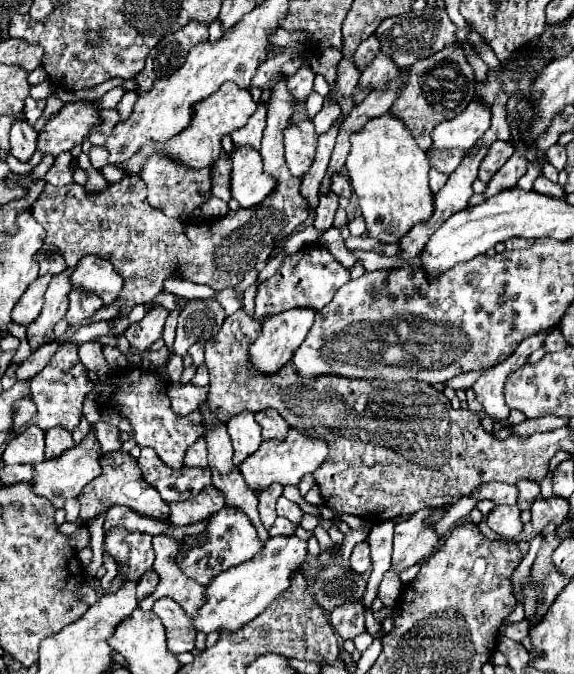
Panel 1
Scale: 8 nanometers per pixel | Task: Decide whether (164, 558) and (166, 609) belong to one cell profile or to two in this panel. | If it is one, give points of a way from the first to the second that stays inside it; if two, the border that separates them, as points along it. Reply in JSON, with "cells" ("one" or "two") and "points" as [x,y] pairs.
{"cells":"two","points":[[152,611],[155,602],[159,600],[159,598],[168,597],[170,599],[175,600],[175,602],[181,608],[183,608],[183,610],[190,617]]}

